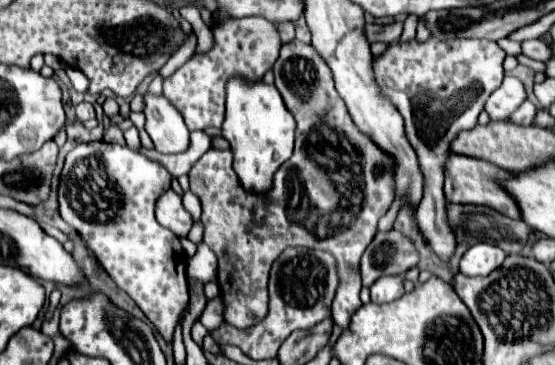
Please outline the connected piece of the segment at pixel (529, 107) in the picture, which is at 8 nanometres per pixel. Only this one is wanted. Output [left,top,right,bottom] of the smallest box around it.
[510,101,536,125]

